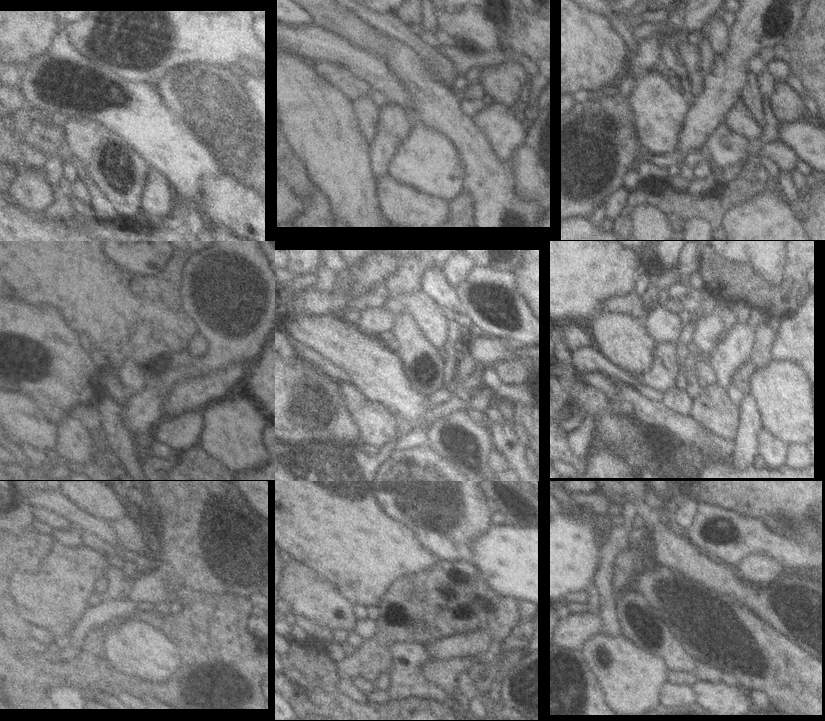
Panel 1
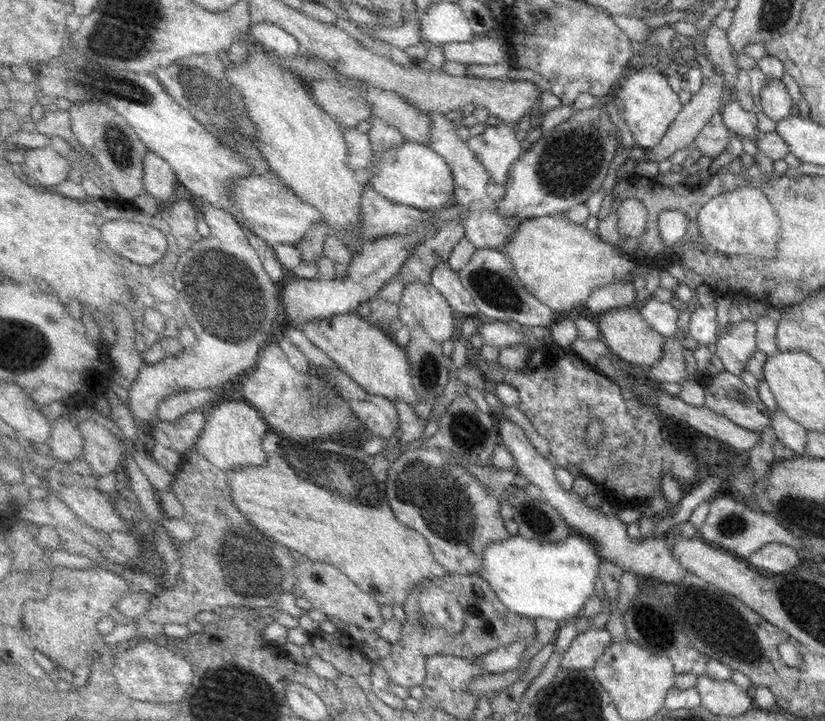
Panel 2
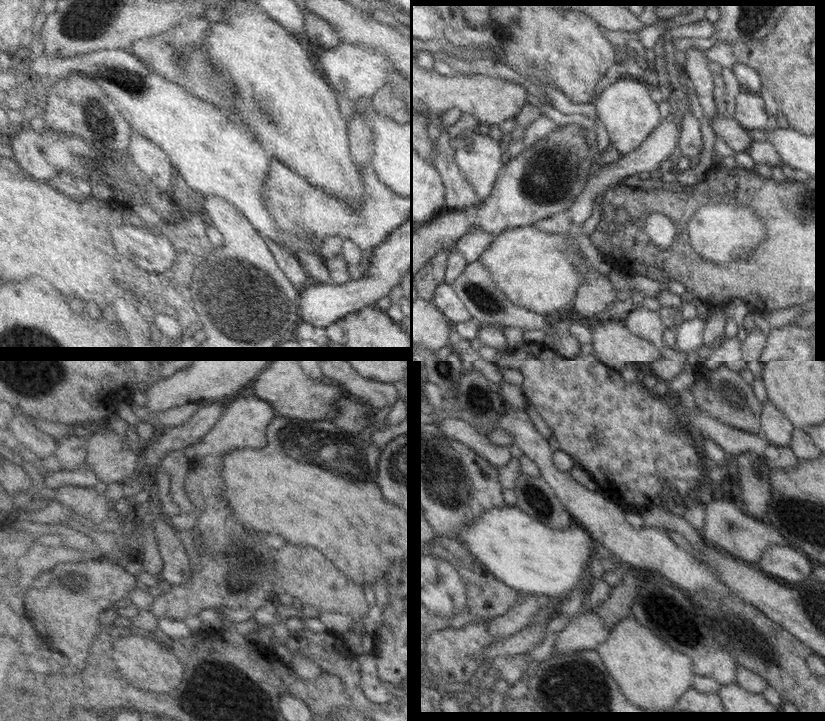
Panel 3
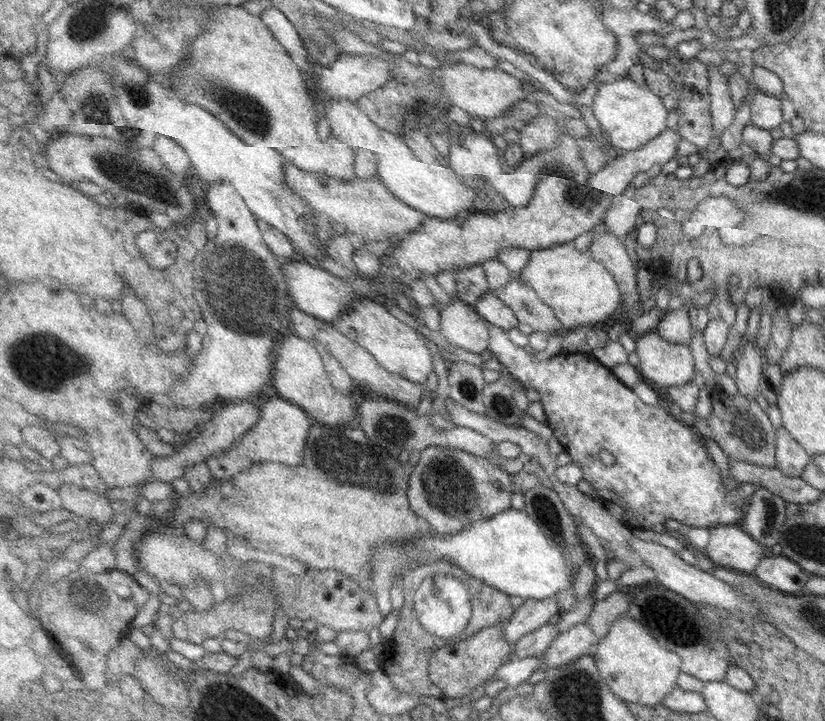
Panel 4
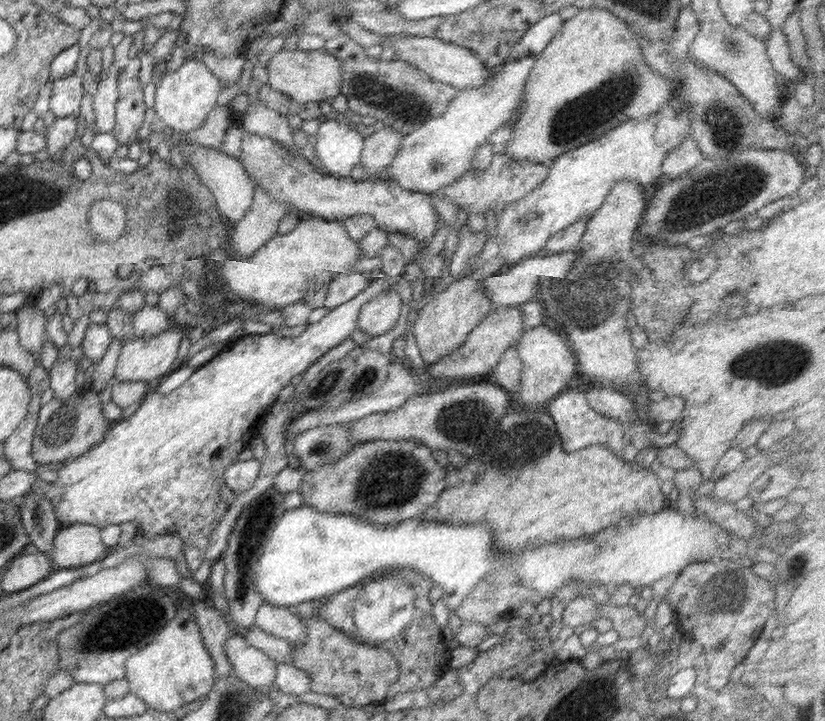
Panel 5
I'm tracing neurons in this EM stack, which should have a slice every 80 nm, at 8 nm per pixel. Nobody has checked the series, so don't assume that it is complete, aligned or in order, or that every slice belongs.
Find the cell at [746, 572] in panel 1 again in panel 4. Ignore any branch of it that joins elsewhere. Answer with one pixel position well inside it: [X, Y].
[778, 572]

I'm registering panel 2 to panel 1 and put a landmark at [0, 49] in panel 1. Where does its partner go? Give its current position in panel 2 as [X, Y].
[8, 43]

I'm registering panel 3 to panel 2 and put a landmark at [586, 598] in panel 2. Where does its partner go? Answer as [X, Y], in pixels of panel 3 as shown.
[587, 579]

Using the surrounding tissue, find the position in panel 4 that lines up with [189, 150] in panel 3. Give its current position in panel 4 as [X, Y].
[207, 153]

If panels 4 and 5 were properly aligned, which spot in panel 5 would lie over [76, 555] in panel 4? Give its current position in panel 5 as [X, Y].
[736, 545]

